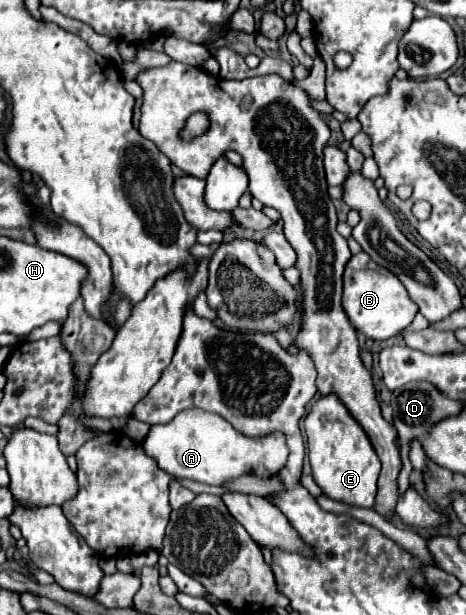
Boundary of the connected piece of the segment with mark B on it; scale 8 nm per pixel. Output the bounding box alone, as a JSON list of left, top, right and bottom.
[342,251,418,341]

